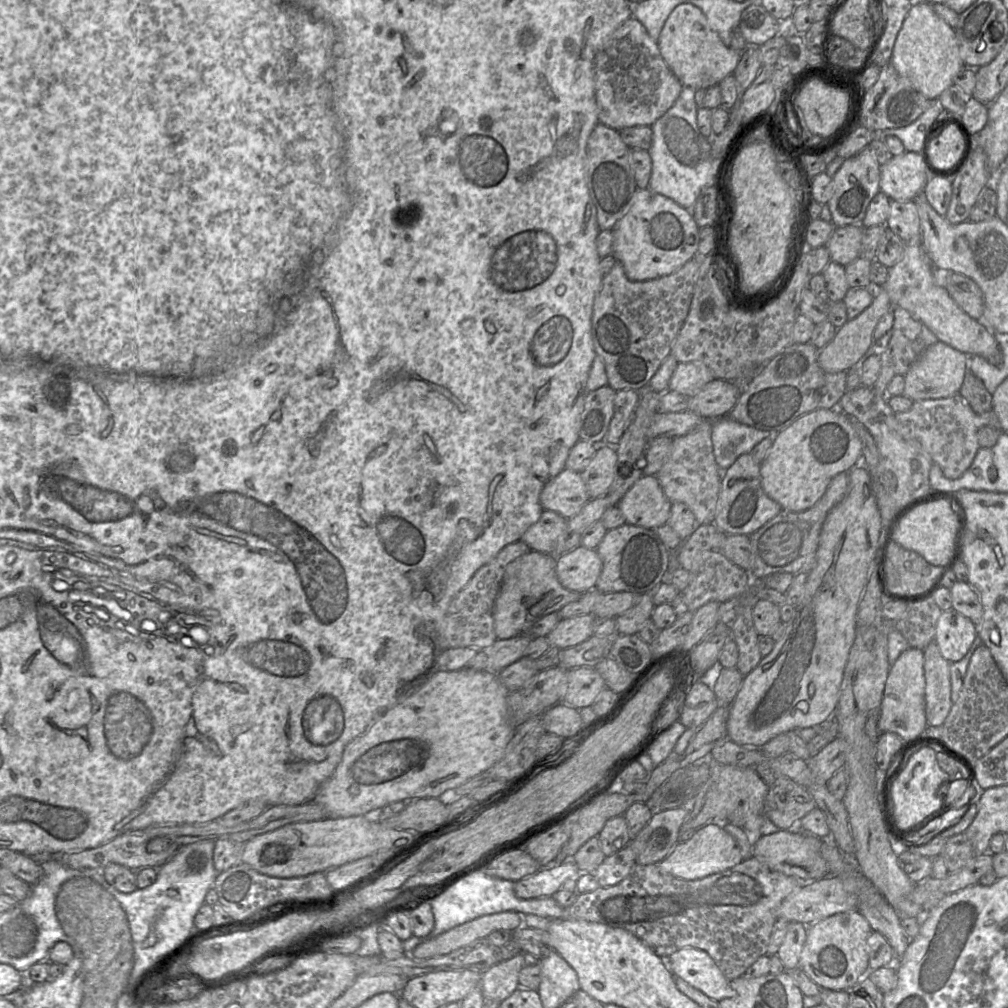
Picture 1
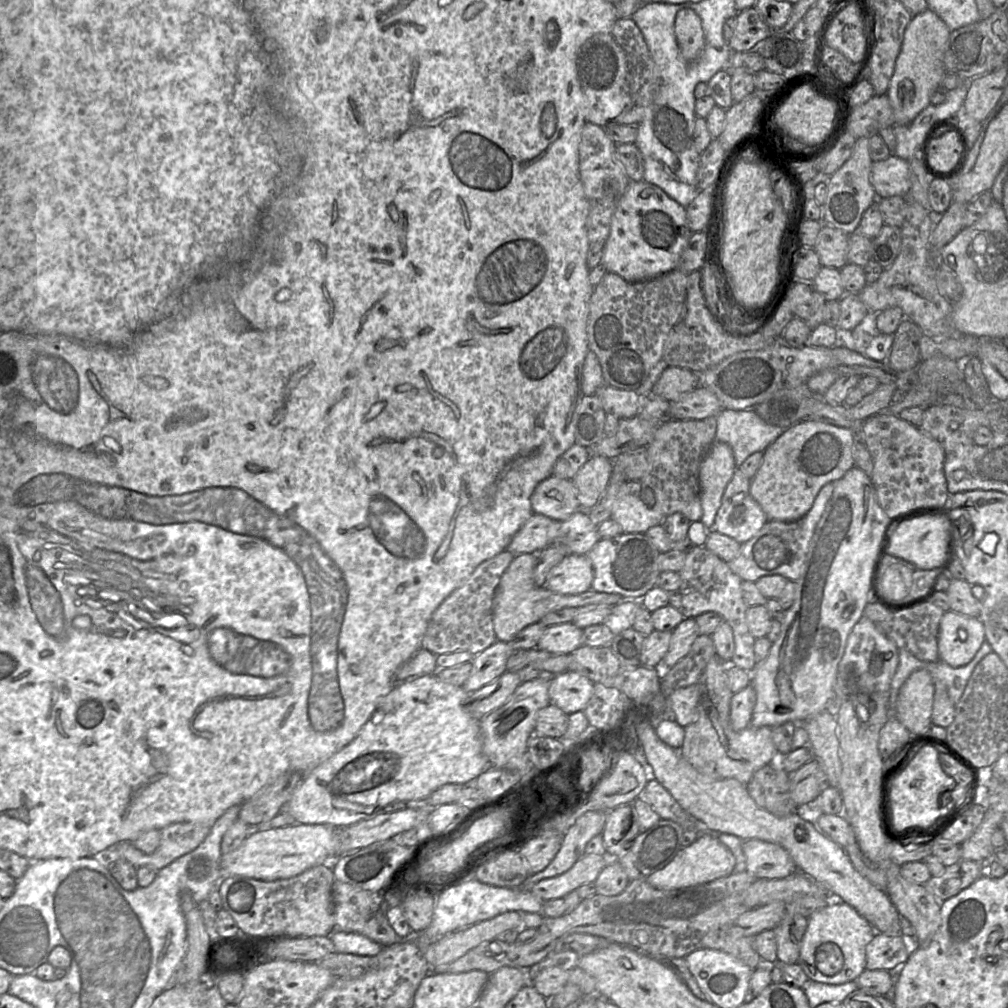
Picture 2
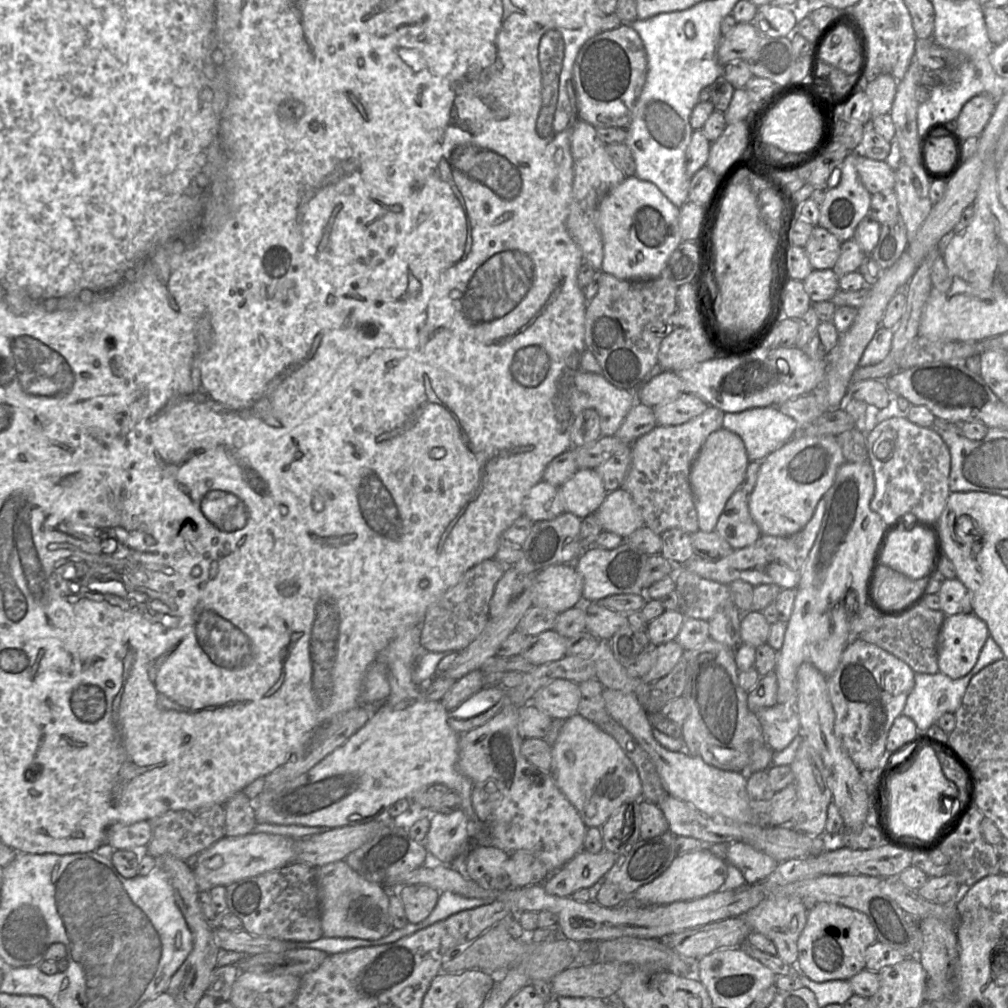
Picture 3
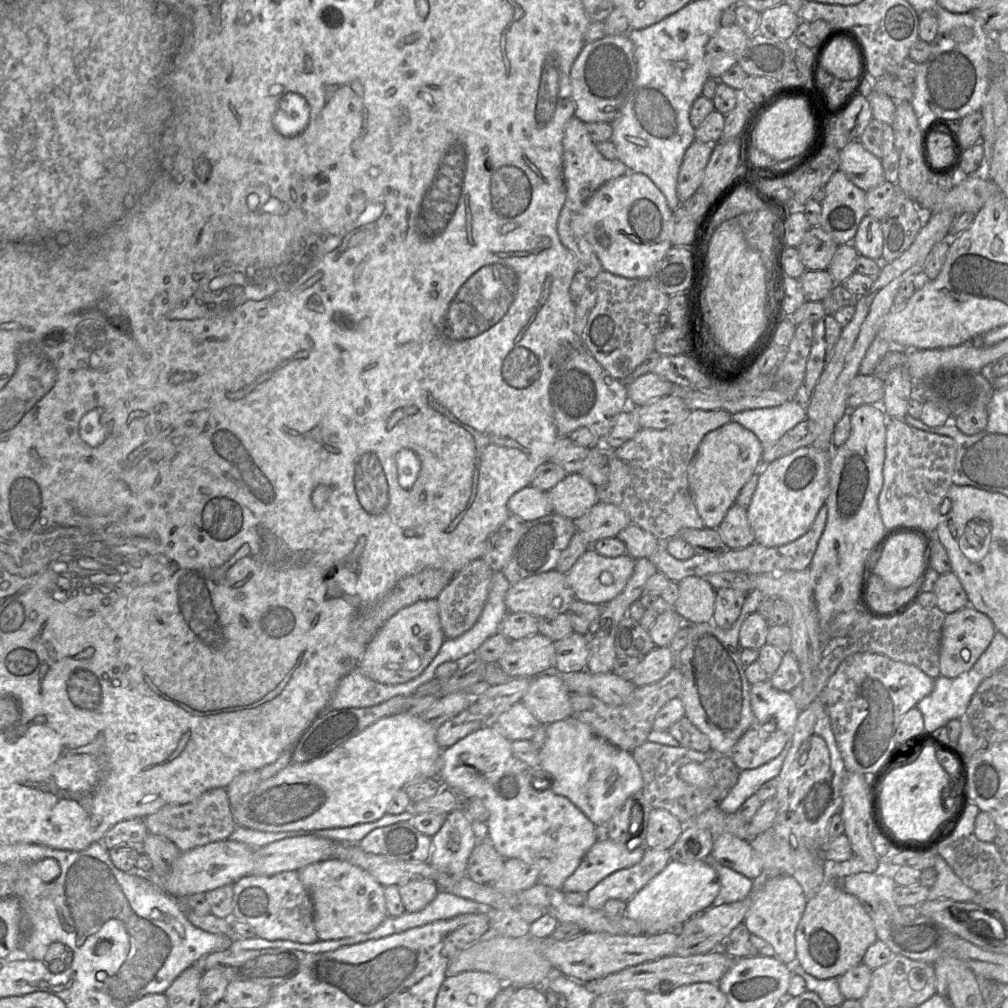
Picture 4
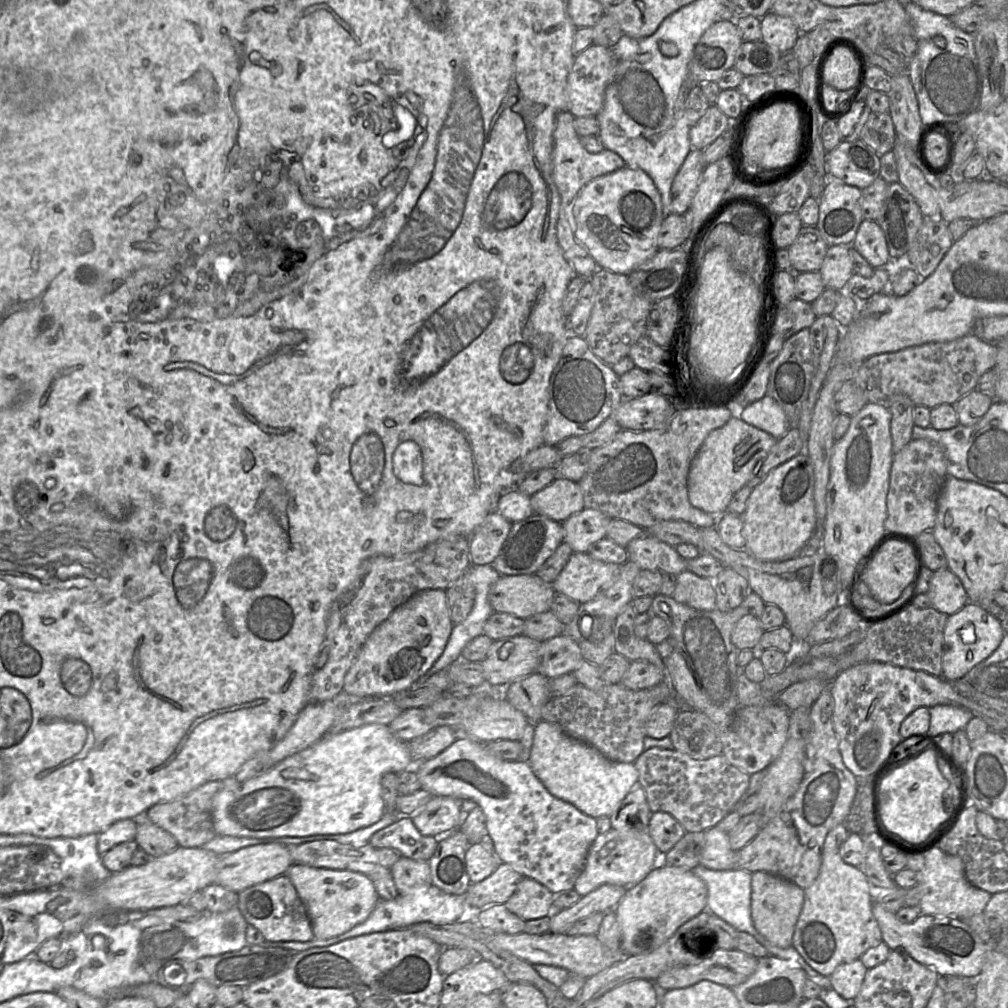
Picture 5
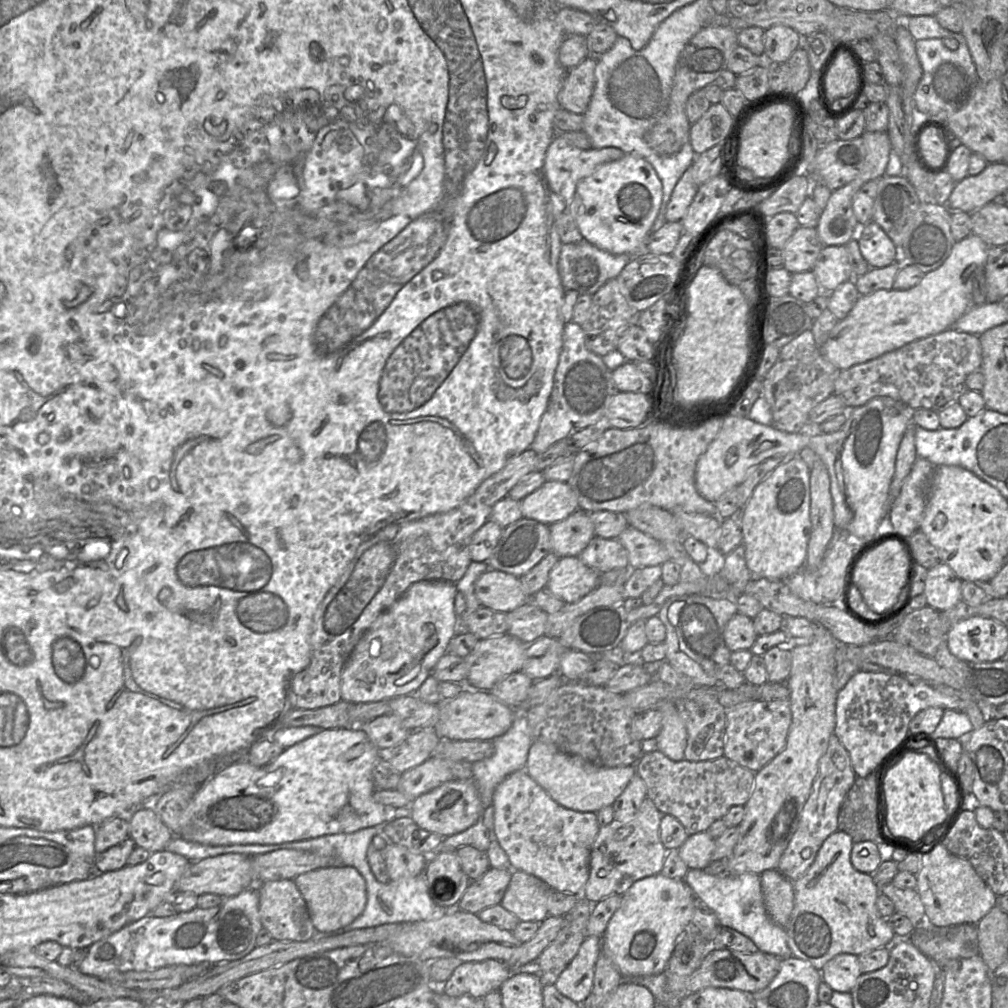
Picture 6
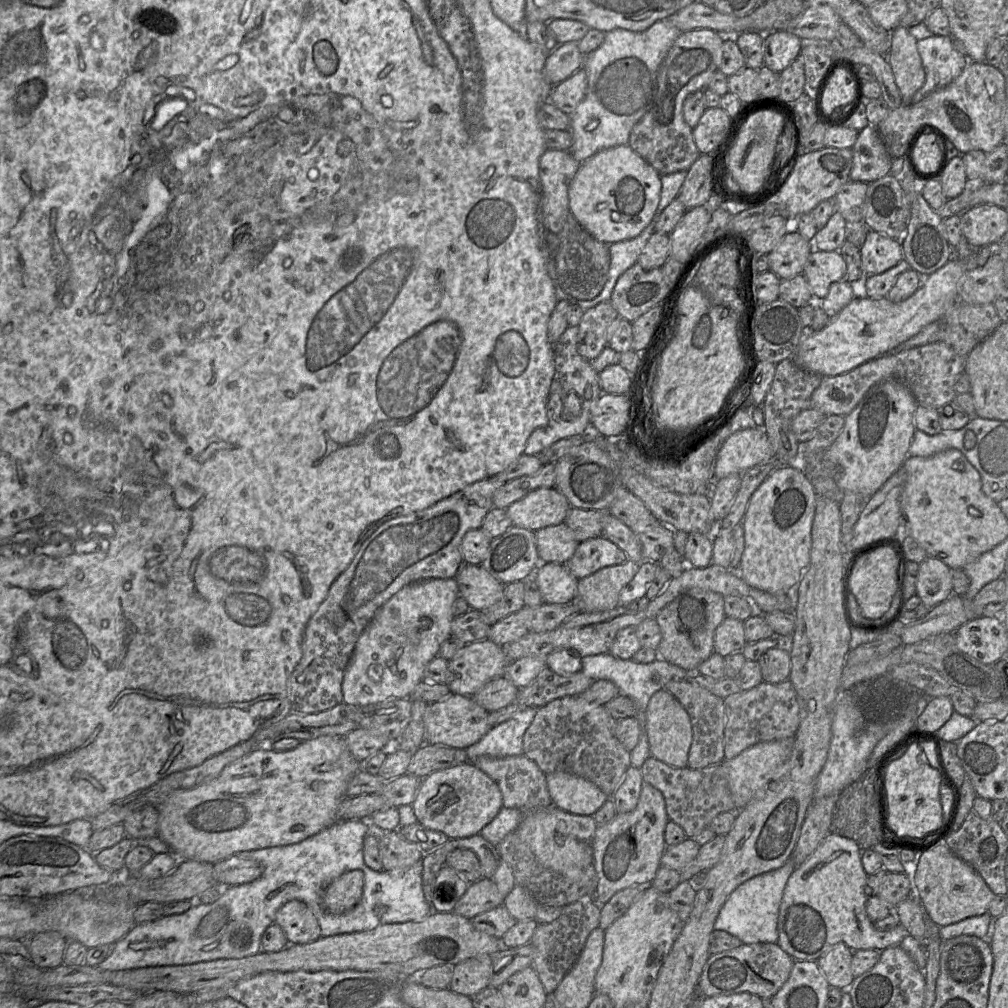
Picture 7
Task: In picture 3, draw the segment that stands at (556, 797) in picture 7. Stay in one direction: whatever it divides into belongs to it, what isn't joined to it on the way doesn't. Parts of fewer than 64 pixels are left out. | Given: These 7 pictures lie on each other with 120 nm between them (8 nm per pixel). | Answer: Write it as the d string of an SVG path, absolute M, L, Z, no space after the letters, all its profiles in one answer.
M580 714L565 720L552 746L551 775L587 828L602 827L625 802L642 798L642 783L634 763L612 736Z

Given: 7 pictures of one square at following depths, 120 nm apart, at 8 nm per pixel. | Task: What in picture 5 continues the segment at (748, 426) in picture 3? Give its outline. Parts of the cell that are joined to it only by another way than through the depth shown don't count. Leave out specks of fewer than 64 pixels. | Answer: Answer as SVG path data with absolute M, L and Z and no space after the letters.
M770 396L749 404L740 419L779 440L789 430L789 420L780 405Z

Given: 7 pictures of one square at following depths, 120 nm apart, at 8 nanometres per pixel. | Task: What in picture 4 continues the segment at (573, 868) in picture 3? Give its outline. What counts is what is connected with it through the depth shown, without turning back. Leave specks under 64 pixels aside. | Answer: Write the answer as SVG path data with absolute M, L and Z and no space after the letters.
M607 839L595 842L583 857L575 872L563 886L565 892L588 893L601 880L617 870L629 868L641 861L646 845L625 845Z

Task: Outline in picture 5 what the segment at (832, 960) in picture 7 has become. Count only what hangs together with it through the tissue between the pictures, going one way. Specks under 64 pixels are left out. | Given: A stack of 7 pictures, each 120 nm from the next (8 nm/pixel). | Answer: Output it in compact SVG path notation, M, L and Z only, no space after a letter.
M860 959L840 964L829 976L831 988L844 999L853 1001L860 992L867 970Z

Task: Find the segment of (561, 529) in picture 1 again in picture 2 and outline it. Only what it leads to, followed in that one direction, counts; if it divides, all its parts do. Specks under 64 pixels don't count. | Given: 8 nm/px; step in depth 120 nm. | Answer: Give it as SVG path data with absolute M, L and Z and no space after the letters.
M533 514L514 535L506 550L514 556L537 553L557 537L560 521L541 514Z

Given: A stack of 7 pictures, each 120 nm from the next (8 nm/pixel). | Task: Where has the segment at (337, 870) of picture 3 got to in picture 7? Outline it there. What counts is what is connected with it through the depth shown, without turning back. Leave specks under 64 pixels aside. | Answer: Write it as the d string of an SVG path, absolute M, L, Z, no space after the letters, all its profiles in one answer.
M361 870L348 871L323 892L323 907L330 913L342 914L351 910L361 900L364 886L364 873Z

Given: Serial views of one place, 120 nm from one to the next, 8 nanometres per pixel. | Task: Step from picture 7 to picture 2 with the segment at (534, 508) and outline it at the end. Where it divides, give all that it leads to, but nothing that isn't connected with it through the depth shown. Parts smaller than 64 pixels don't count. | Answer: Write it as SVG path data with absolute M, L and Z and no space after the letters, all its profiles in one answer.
M591 455L572 479L582 510L593 508L605 493L613 471L613 461Z

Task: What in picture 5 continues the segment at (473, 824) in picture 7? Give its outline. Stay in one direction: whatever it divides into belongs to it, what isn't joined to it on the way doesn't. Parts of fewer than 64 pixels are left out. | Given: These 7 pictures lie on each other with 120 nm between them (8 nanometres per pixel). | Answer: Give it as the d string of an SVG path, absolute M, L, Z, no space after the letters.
M434 796L412 818L424 836L442 836L459 828L462 822L461 802L446 796Z

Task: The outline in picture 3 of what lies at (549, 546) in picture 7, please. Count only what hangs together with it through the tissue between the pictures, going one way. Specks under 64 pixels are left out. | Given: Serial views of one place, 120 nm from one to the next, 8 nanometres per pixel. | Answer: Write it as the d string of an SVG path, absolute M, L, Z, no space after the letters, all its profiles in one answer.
M623 488L608 492L594 513L603 531L618 534L624 540L645 526L642 513L632 495Z

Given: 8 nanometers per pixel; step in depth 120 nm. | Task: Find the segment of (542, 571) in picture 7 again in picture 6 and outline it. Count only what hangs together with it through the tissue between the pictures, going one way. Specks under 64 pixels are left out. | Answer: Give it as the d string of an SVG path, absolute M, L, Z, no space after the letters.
M578 556L562 557L550 571L546 588L564 603L575 603L599 585L599 578Z

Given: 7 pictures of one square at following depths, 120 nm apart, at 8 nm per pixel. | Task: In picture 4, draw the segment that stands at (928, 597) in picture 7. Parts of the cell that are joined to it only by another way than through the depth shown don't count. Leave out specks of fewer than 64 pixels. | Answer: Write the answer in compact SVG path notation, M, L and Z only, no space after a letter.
M953 571L941 574L934 586L937 607L945 614L956 612L969 605L966 592Z

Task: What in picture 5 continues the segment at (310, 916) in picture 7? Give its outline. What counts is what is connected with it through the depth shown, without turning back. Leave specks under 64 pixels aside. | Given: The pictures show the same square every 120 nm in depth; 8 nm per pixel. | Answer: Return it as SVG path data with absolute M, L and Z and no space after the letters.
M286 875L242 890L238 893L237 907L246 922L259 930L268 942L308 942L315 938L306 907Z

